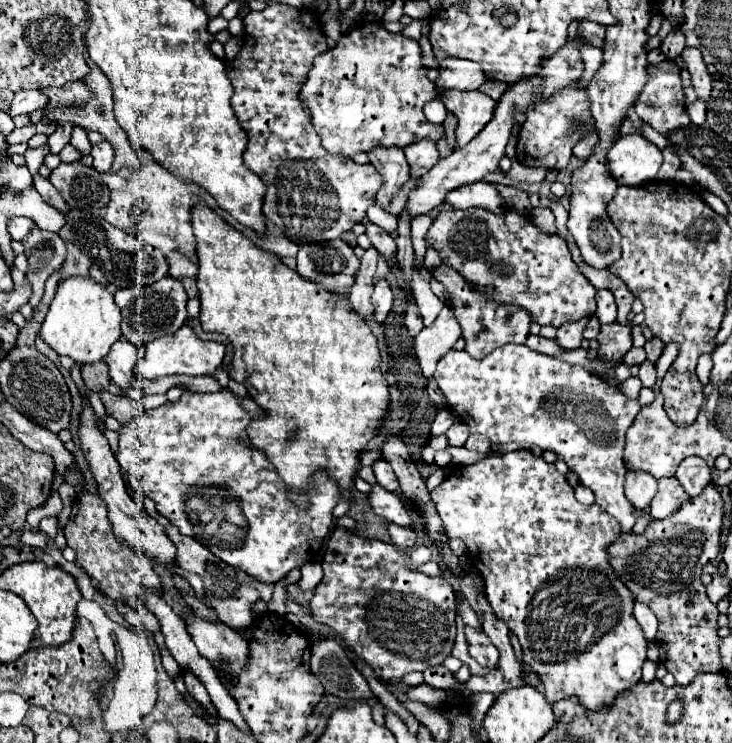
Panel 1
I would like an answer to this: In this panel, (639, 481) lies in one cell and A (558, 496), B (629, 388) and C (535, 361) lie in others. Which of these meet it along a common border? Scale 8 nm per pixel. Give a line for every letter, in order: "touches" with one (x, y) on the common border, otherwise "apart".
A: apart
B: apart
C: touches (624, 491)

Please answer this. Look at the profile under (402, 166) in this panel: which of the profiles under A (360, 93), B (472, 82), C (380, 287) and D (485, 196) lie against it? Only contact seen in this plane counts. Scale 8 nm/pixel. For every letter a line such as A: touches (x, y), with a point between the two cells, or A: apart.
A: touches (386, 146)
B: apart
C: apart
D: apart

